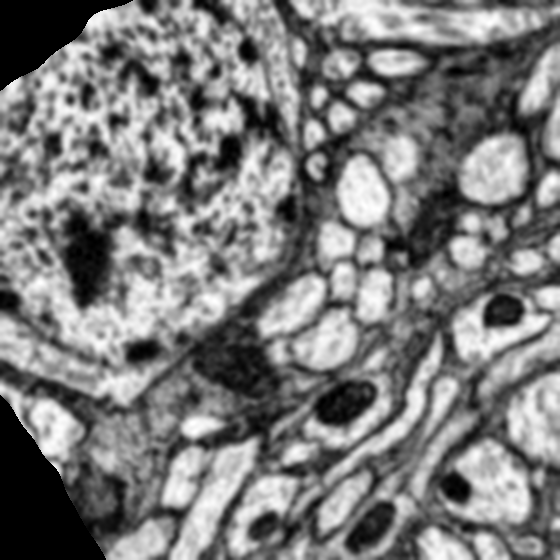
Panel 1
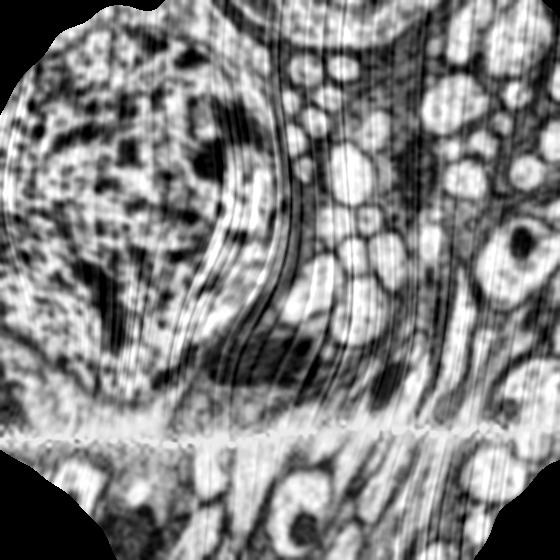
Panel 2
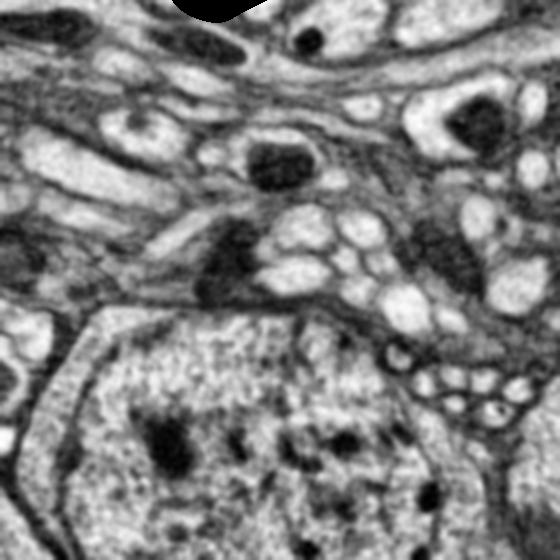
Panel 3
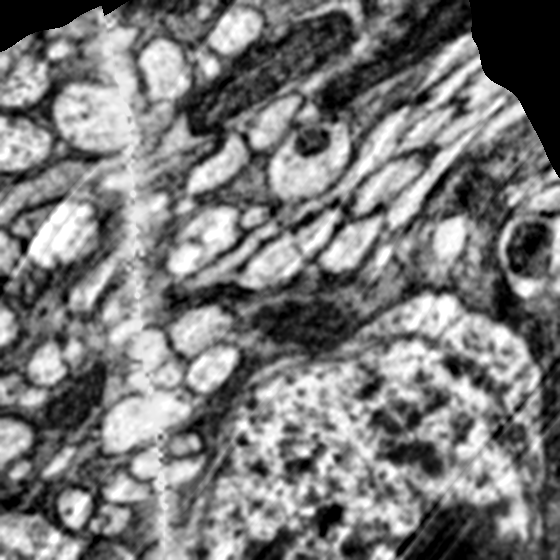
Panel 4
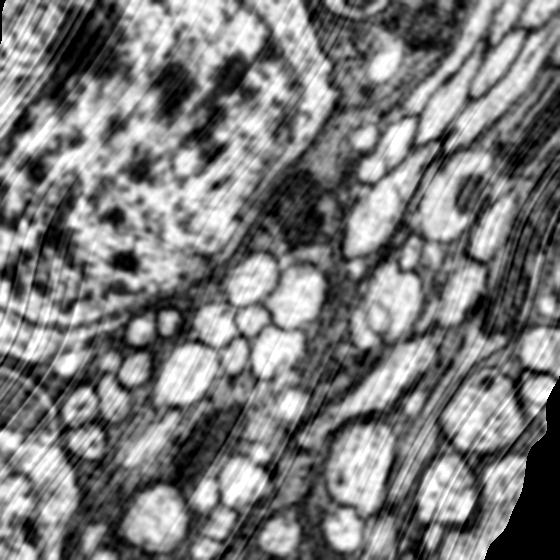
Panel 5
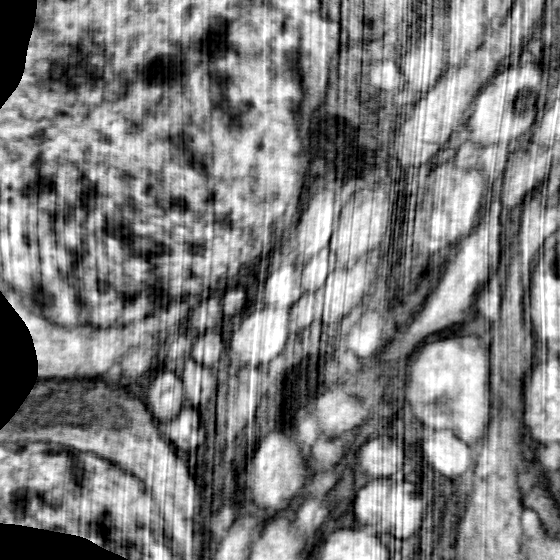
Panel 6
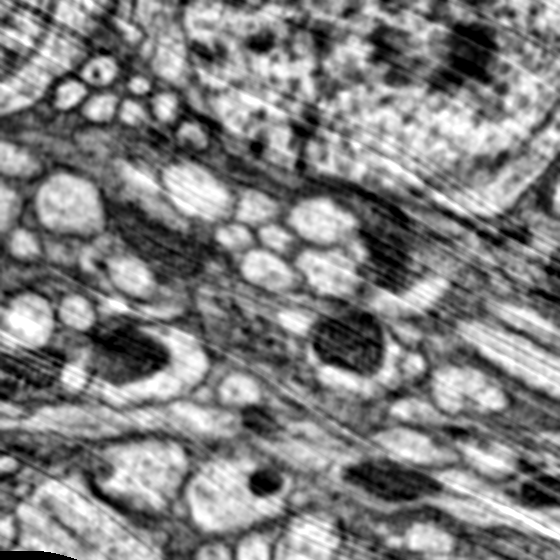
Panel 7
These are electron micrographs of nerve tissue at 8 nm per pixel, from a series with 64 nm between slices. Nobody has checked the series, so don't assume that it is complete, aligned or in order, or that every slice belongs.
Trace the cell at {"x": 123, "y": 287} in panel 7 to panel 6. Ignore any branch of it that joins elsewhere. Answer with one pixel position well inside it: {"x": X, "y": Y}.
{"x": 335, "y": 412}

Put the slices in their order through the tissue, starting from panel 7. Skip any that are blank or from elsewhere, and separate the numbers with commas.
7, 3, 1, 2, 6, 5, 4

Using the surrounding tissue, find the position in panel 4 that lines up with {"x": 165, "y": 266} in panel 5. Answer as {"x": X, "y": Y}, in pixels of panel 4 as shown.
{"x": 248, "y": 432}

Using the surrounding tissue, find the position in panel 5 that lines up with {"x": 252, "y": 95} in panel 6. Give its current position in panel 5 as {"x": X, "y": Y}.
{"x": 234, "y": 138}

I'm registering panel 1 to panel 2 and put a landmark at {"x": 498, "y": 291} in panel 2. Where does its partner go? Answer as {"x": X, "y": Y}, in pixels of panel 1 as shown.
{"x": 467, "y": 343}

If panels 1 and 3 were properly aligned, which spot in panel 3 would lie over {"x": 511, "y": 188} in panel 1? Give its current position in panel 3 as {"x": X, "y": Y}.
{"x": 538, "y": 268}

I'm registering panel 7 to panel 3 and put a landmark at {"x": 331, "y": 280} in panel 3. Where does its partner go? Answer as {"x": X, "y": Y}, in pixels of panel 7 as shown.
{"x": 280, "y": 213}

